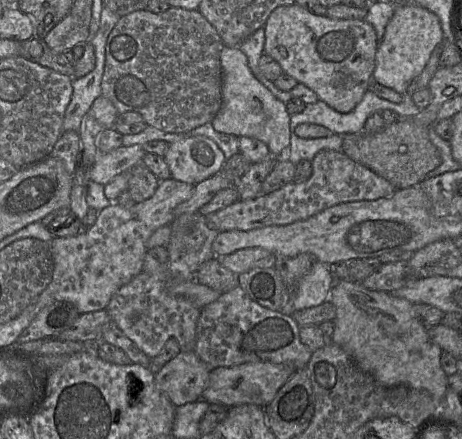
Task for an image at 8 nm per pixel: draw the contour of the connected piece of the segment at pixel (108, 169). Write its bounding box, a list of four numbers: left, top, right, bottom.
[87,145,147,185]

